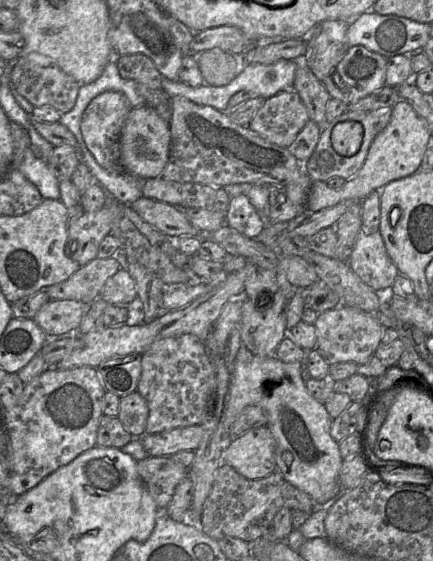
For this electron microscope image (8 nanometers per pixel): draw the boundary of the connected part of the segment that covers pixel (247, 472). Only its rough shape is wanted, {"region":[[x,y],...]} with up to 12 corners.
{"region":[[267,425],[232,439],[223,462],[248,479],[275,471]]}

